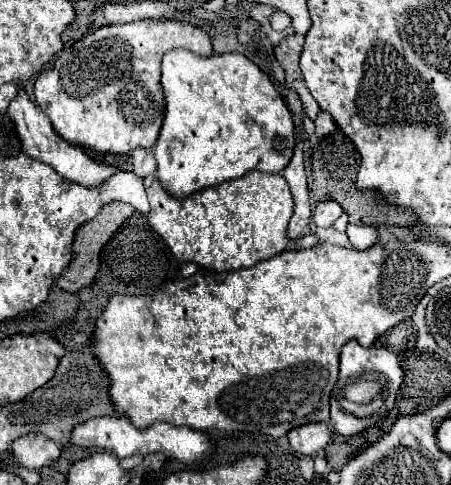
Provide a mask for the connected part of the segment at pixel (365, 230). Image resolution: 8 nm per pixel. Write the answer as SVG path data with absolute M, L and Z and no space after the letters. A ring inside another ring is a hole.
M348 224L346 236L348 236L348 240L350 240L350 244L354 248L370 248L370 244L378 242L376 228L368 228L368 226L352 226L352 224Z

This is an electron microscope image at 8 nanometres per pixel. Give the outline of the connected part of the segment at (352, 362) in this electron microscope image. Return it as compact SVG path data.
M356 340L346 342L340 354L340 378L350 382L372 372L386 378L388 396L394 402L404 378L400 358L388 348L362 348Z

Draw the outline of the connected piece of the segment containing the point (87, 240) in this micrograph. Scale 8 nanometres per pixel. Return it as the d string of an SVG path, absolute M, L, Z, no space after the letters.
M112 202L112 204L106 204L98 216L84 224L80 230L76 230L76 238L74 238L74 258L68 266L68 270L56 278L56 284L66 290L66 292L78 292L86 286L92 284L92 280L96 278L98 270L100 270L100 250L104 248L104 244L112 238L112 234L134 214L134 208L130 204L124 204L124 202Z

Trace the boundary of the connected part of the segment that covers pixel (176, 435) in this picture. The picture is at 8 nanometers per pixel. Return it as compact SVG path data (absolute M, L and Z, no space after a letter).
M100 416L100 418L92 418L84 424L78 424L70 434L70 442L76 446L84 446L84 448L94 446L100 450L116 452L118 458L128 458L134 454L146 456L148 452L164 452L168 458L176 458L188 466L200 466L214 452L210 438L202 432L196 432L196 430L190 430L184 426L176 428L176 426L170 426L164 422L154 422L146 430L140 430L132 424L130 418L124 418L124 416Z

